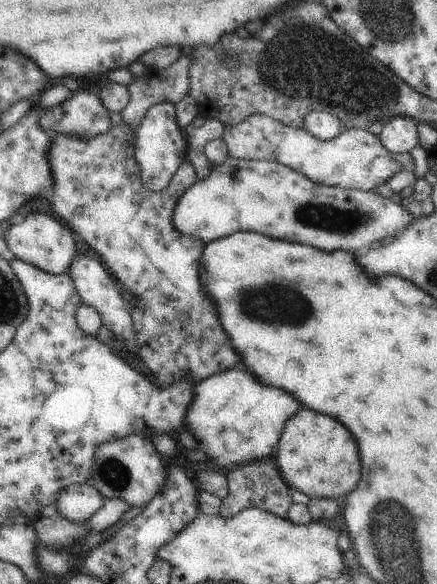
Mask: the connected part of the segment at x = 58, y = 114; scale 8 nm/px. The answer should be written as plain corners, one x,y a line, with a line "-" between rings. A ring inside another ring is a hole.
76,92
63,104
46,110
39,126
47,134
74,134
91,138
108,132
112,127
111,113
92,92

